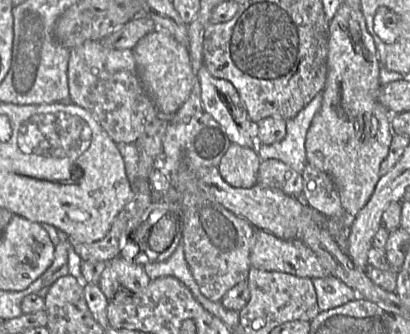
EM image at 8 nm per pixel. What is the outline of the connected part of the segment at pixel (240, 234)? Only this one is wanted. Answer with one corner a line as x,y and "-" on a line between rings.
206,112
183,123
169,123
163,137
162,159
158,167
180,194
182,215
182,238
184,255
201,294
212,302
222,297
240,282
246,280
250,269
250,251
255,228
246,220
236,216
200,187
199,170
217,167
232,142
223,128

